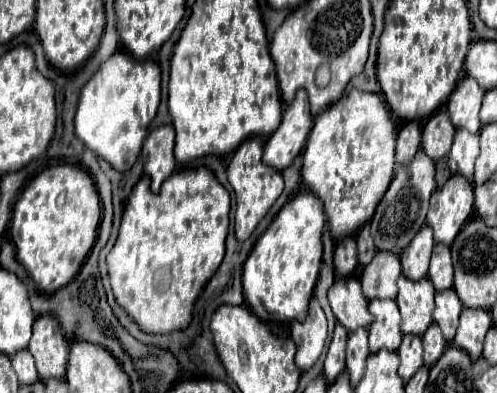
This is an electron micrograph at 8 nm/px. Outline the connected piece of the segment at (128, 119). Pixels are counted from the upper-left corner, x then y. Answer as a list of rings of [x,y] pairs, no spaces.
[[[114,53],[82,87],[74,119],[76,137],[116,171],[128,171],[140,155],[150,121],[160,105],[160,67],[154,61],[136,61],[128,53]]]

